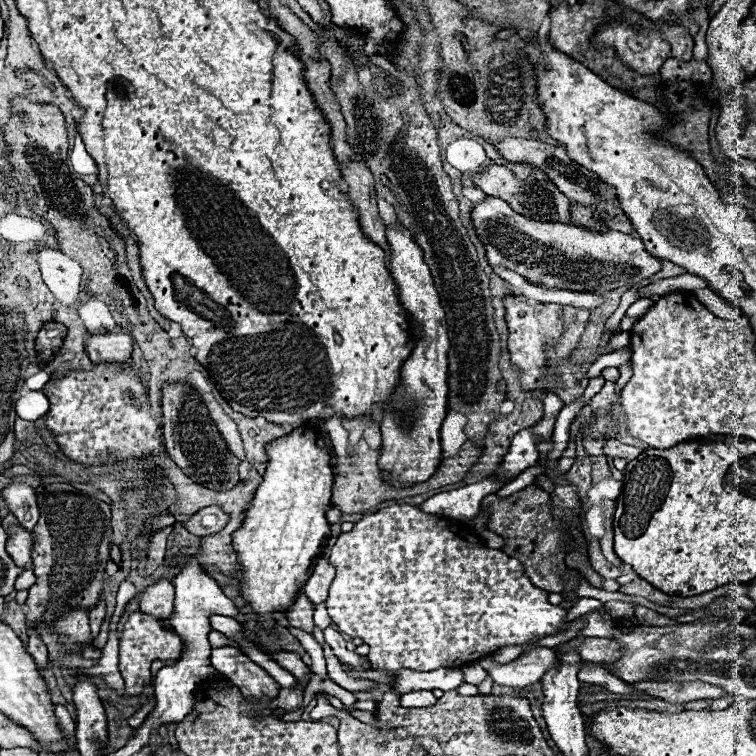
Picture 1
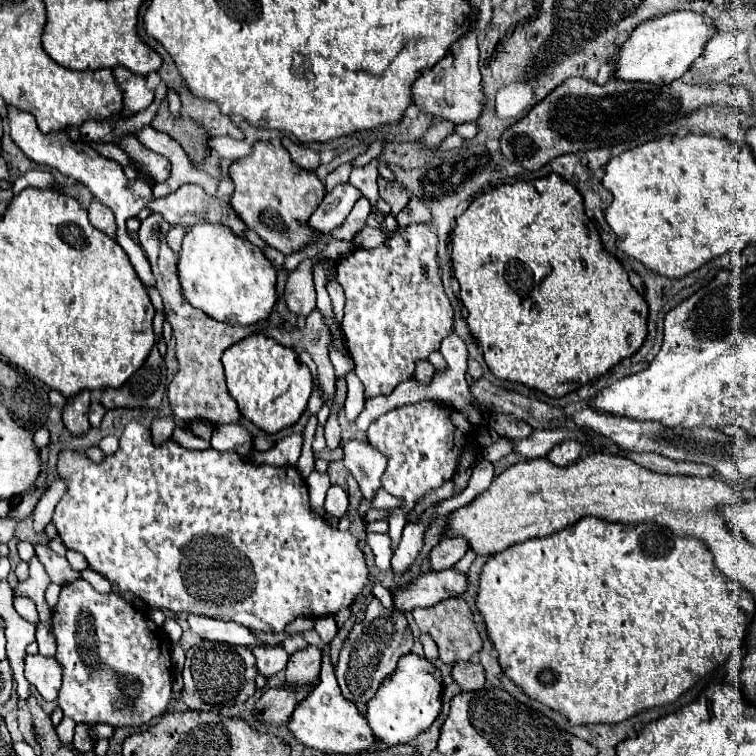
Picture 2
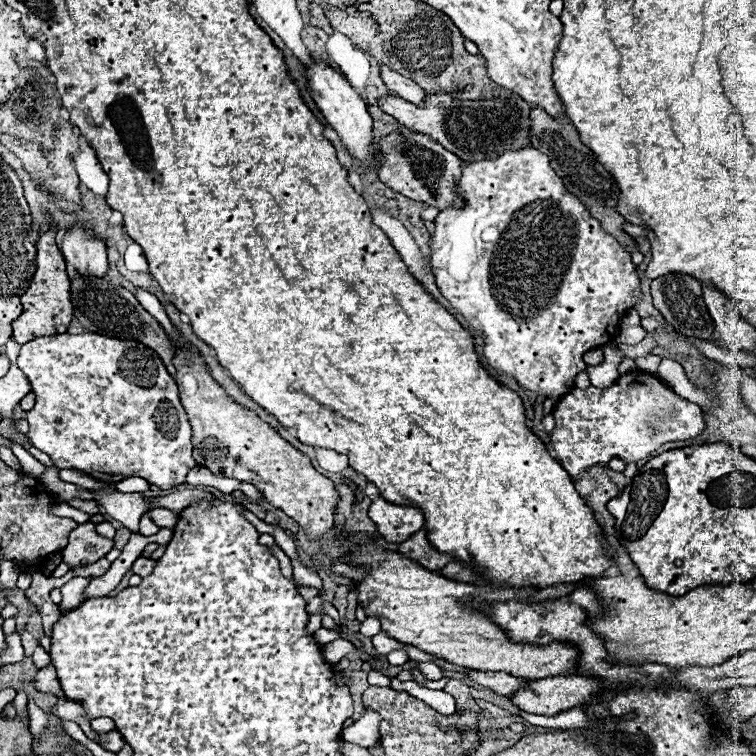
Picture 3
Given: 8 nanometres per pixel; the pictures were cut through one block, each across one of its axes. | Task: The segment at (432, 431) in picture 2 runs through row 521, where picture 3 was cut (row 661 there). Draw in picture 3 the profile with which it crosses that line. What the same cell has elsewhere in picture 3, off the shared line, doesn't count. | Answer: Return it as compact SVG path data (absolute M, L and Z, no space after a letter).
M408 646L404 648L398 648L398 650L392 650L390 654L386 654L386 660L392 664L392 666L402 666L404 662L408 662L408 654L406 654Z

